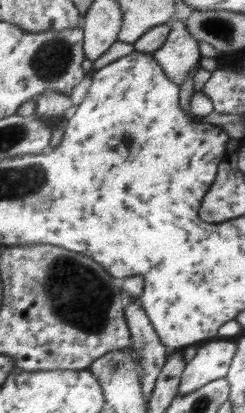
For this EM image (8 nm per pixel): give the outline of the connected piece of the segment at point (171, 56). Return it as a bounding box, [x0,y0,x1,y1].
[151,18,201,86]

